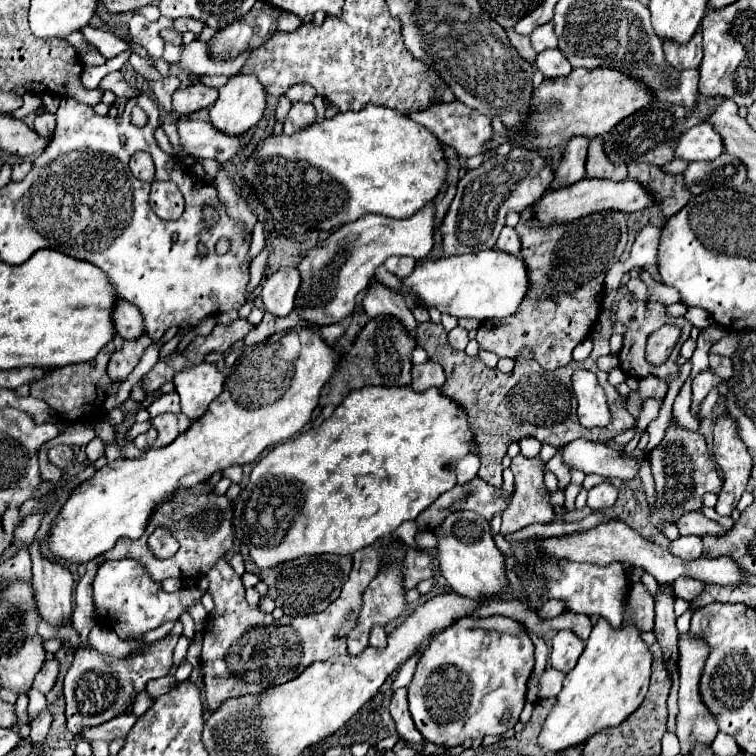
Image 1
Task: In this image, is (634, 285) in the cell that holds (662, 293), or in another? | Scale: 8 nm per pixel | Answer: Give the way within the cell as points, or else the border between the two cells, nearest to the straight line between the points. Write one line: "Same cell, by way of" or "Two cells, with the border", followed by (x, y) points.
Two cells, with the border (640, 277), (641, 280), (644, 280), (645, 284), (648, 284), (650, 286), (650, 289), (652, 289), (648, 301)

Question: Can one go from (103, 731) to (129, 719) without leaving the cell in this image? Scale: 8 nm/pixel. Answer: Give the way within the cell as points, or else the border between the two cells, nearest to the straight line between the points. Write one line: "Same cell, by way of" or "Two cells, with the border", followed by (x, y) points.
Same cell, by way of (115, 723)

